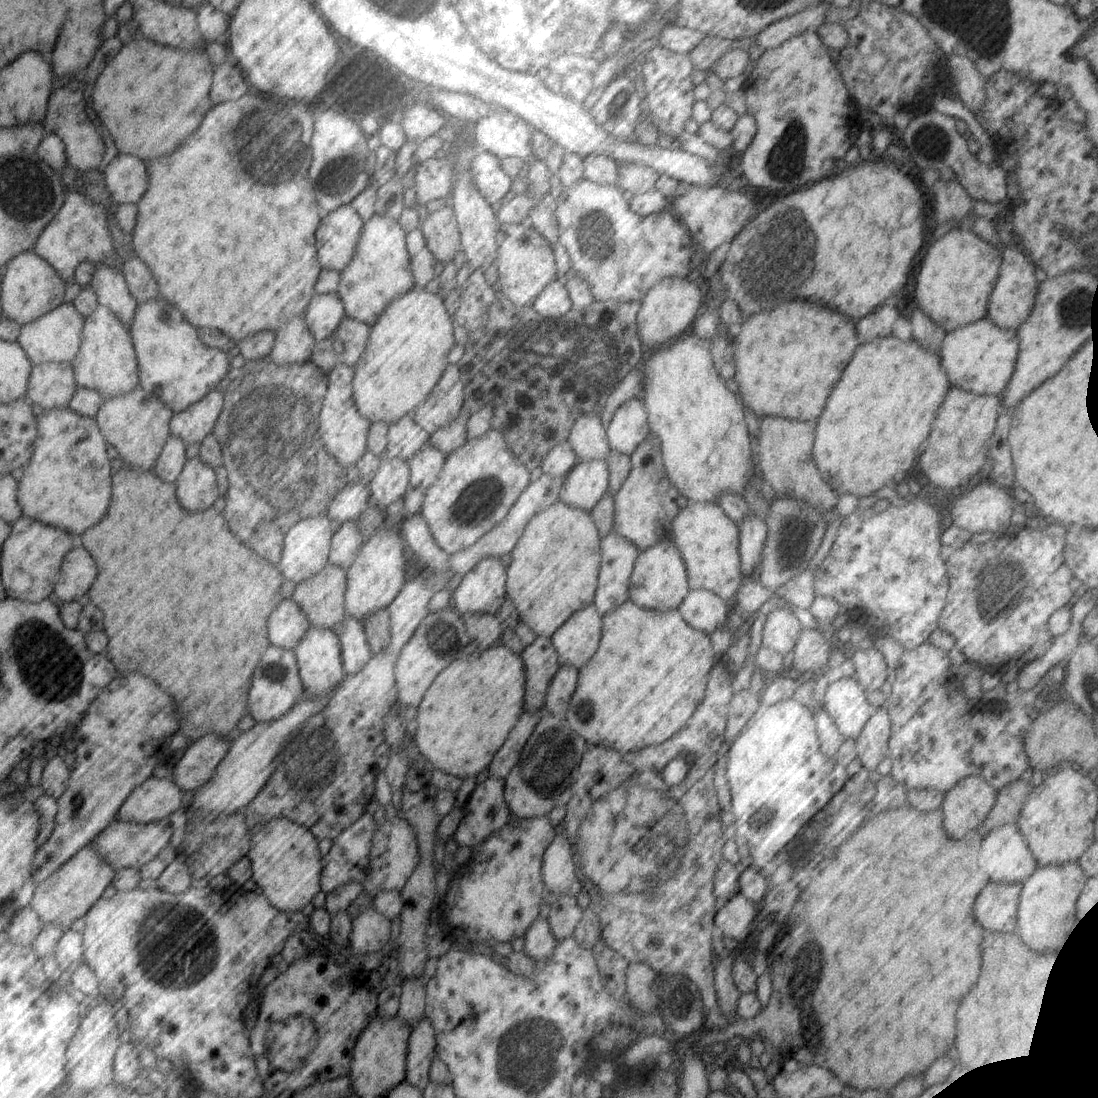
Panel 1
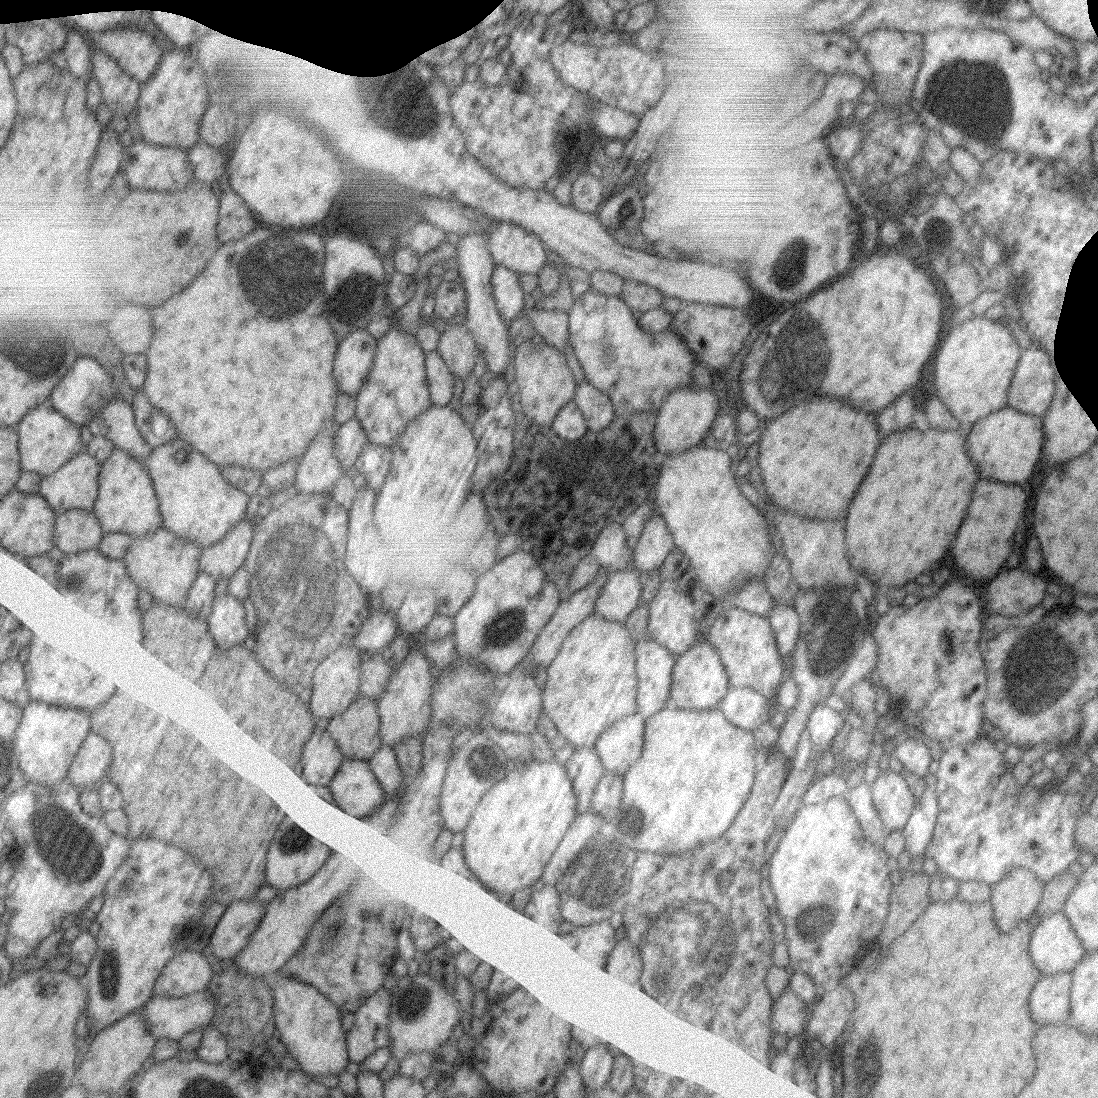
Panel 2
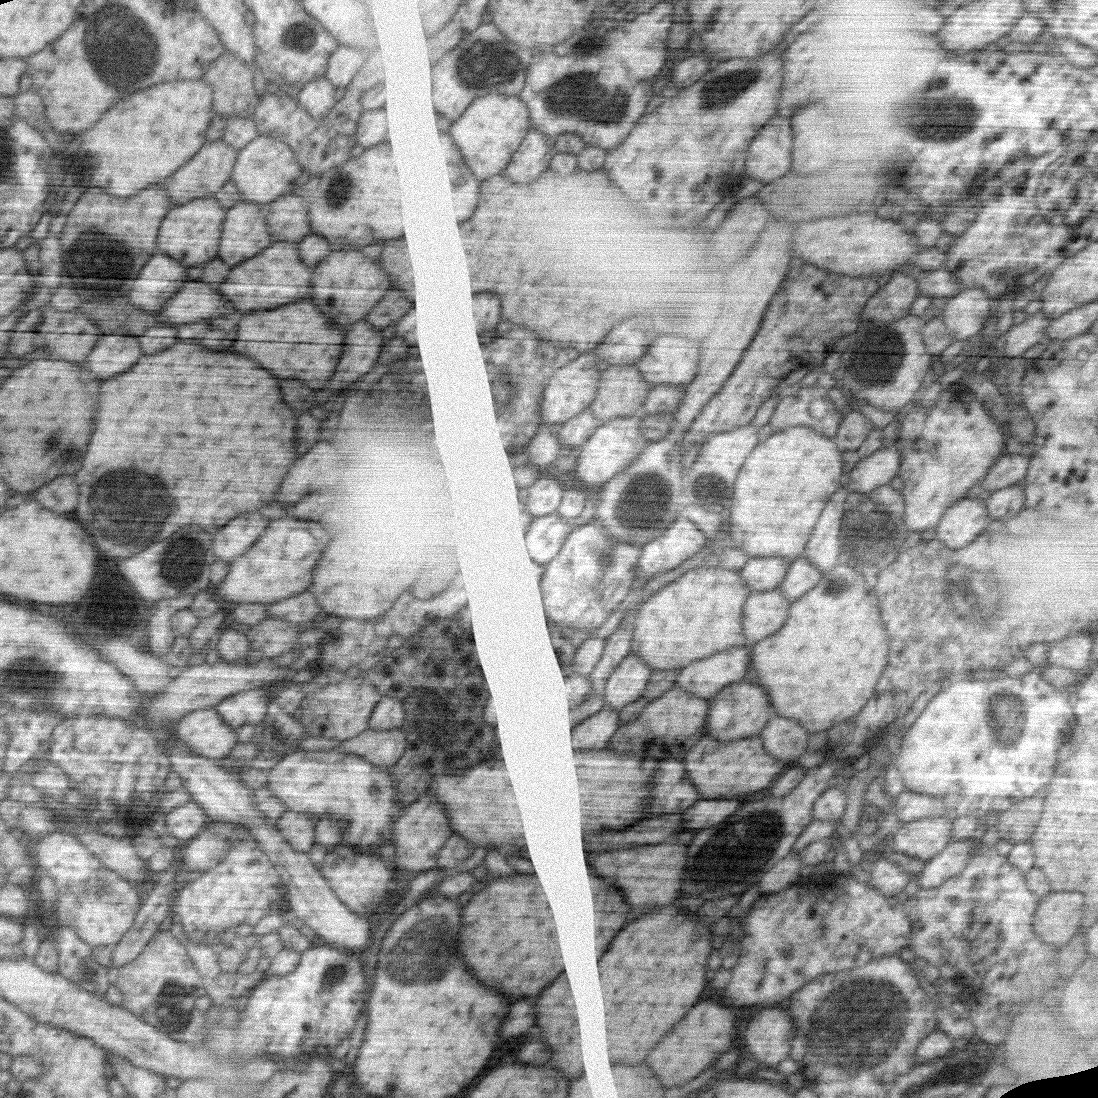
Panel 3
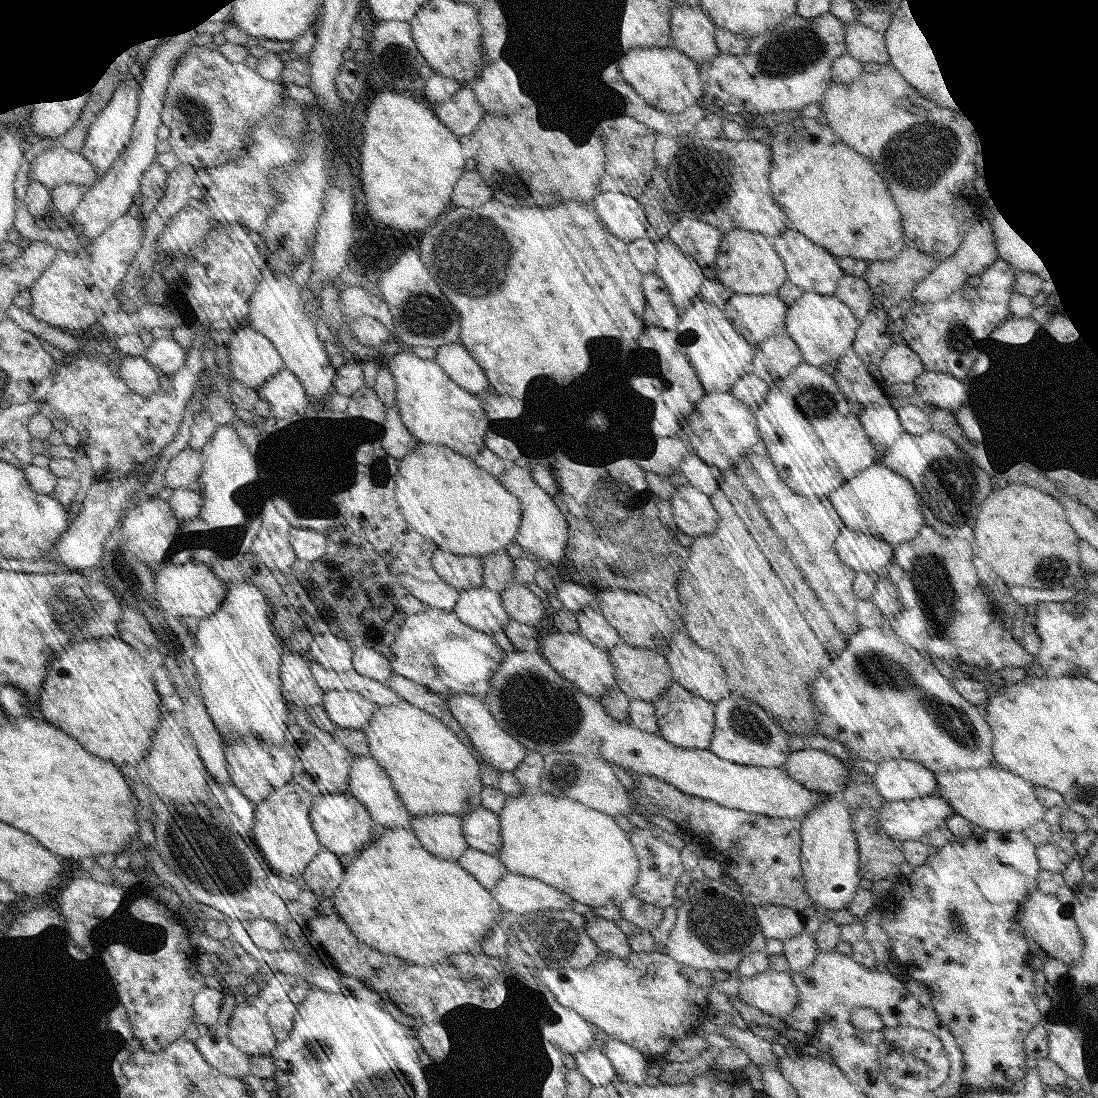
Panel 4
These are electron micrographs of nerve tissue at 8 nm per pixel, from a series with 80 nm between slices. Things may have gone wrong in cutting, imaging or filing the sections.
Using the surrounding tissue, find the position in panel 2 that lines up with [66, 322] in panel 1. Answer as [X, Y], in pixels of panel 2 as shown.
[87, 474]

